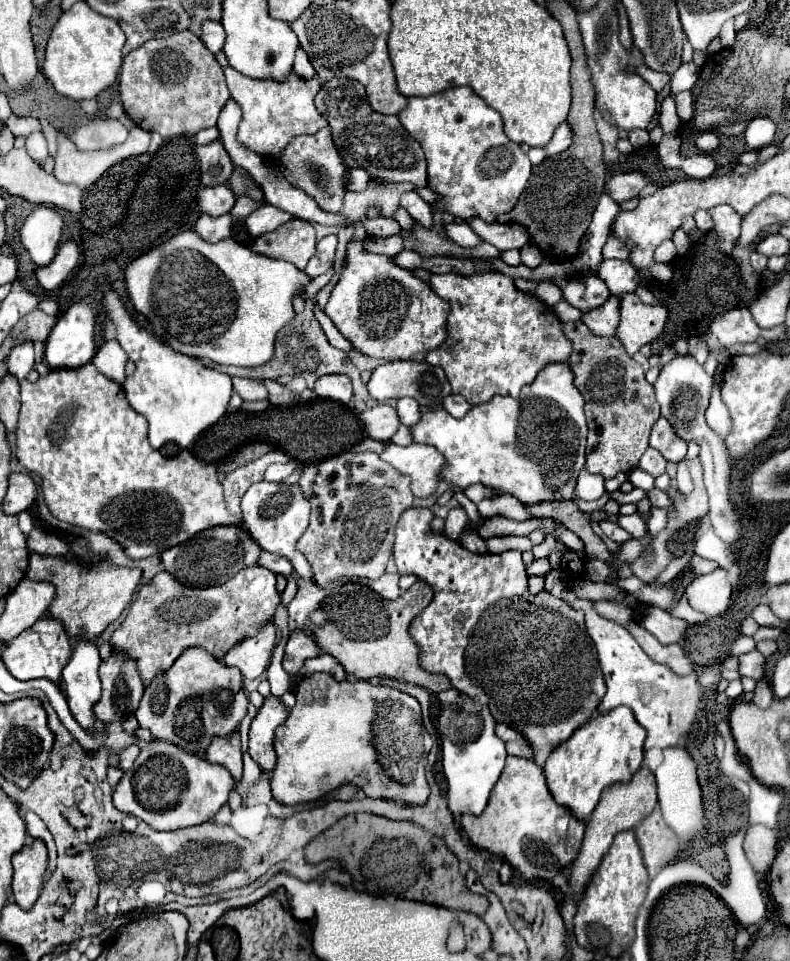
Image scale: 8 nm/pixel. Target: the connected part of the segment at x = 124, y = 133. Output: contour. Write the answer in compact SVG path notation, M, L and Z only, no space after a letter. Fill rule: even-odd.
M102 118L78 126L68 138L72 138L78 150L106 150L122 144L128 138L128 130L114 118Z

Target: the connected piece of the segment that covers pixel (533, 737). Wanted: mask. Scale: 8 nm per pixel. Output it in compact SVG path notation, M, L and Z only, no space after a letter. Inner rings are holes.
M408 508L396 524L394 540L398 574L414 574L434 588L434 600L410 626L410 634L422 650L422 668L446 674L458 692L486 704L496 722L508 724L530 742L534 754L546 746L554 750L592 718L606 694L594 642L584 626L584 612L574 610L550 592L532 596L526 586L526 570L520 552L472 554L444 534L428 534L426 526L432 518L434 514L428 508Z

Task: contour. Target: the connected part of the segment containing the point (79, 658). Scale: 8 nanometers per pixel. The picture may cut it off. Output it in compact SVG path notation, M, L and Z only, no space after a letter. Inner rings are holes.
M76 638L72 644L72 658L66 664L64 672L62 672L62 688L70 706L72 716L76 718L76 722L86 728L90 734L100 734L104 732L104 724L100 724L100 720L94 716L94 704L100 700L102 688L100 688L100 680L98 680L98 666L100 666L100 656L98 656L98 648L94 642L86 640L86 638Z

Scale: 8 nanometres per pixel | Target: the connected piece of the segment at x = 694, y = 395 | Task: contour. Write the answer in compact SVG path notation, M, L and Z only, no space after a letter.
M676 356L668 364L662 366L662 372L658 380L654 382L656 398L662 408L662 416L672 424L674 432L686 440L686 442L696 442L700 444L699 459L704 471L704 483L709 496L708 520L716 534L730 546L738 540L738 530L740 530L740 520L734 512L730 493L730 456L727 447L724 446L720 436L706 424L704 412L710 402L710 392L712 392L712 376L704 372L704 368L692 358Z

